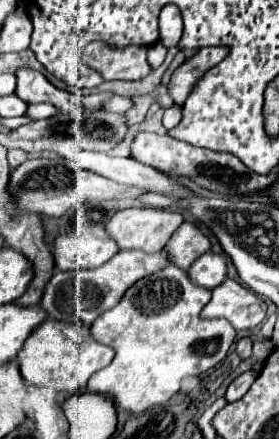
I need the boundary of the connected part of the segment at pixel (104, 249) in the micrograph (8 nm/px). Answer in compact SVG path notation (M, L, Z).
M95 224L79 232L79 236L59 234L51 252L57 270L83 270L105 264L119 250L117 244L107 236L105 228Z

